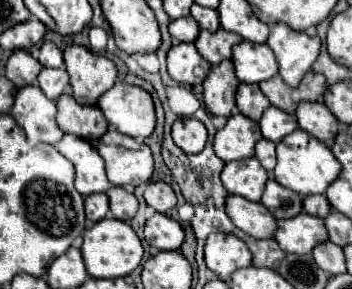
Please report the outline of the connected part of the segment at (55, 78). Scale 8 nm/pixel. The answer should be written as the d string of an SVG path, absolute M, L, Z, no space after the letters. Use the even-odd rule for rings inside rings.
M42 68L40 76L38 76L38 86L50 100L56 100L60 94L64 94L68 90L68 72L64 68L60 68L60 70Z

